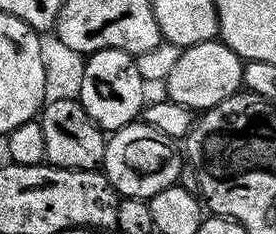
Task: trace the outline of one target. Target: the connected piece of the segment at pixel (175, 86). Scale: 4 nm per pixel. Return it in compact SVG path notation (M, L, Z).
M215 38L184 48L164 82L168 99L194 113L200 113L219 105L227 97L238 94L243 87L242 77L243 60L226 43L222 43L220 38Z

